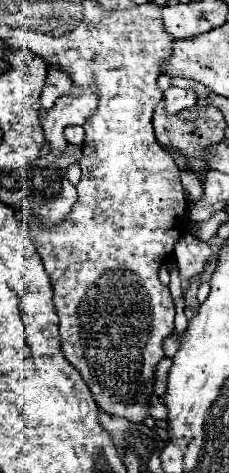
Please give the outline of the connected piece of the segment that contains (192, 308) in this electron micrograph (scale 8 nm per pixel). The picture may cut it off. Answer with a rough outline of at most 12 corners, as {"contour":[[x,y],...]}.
{"contour":[[191,281],[185,291],[185,315],[197,313],[197,289],[201,281]]}

